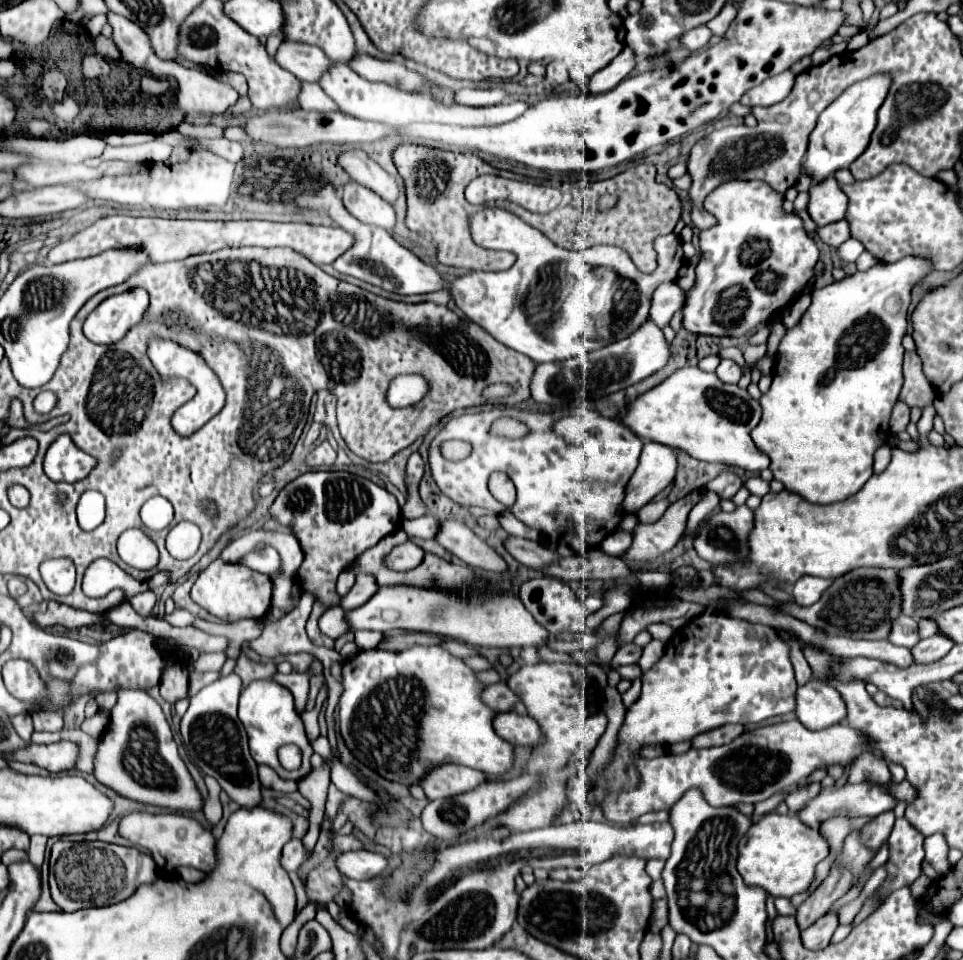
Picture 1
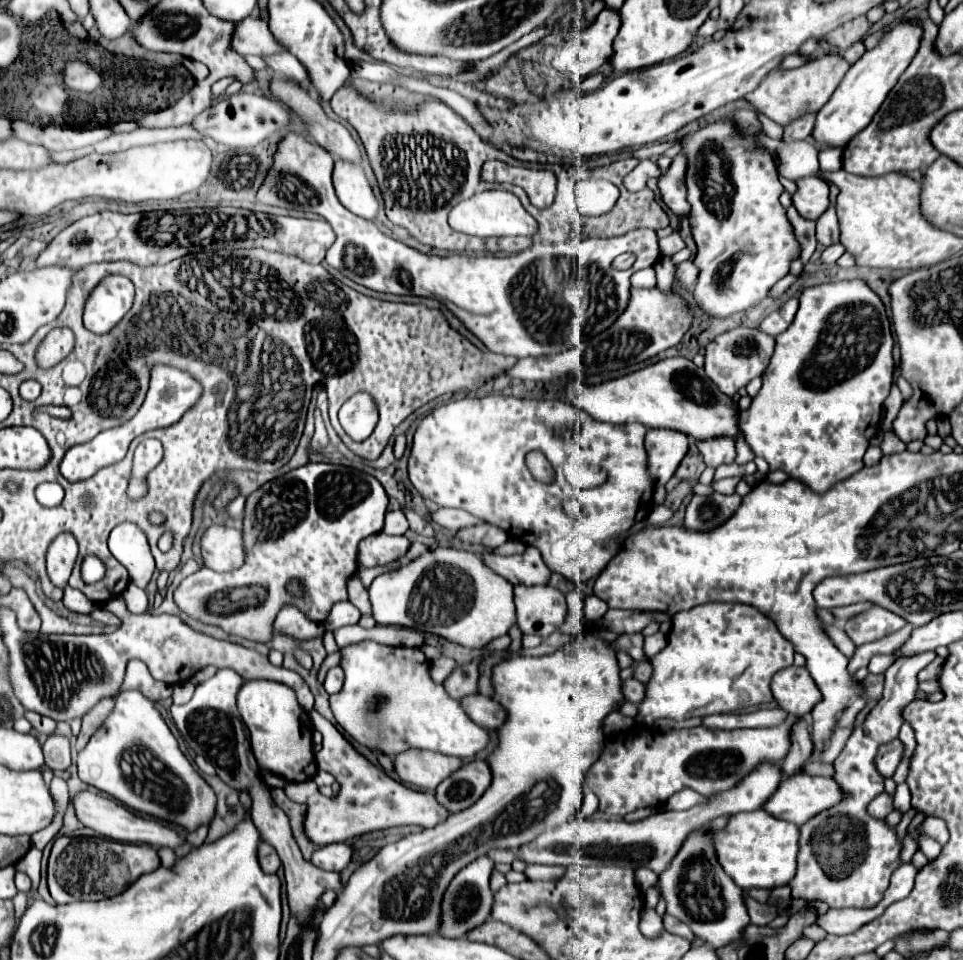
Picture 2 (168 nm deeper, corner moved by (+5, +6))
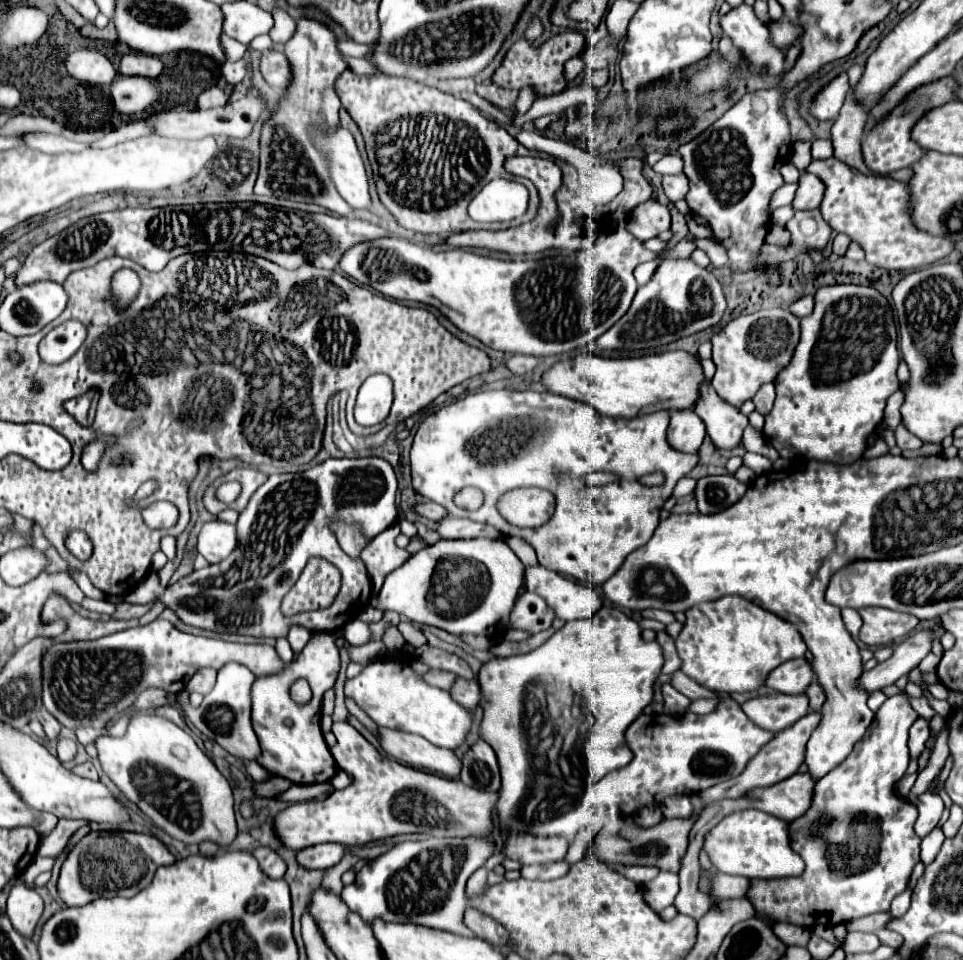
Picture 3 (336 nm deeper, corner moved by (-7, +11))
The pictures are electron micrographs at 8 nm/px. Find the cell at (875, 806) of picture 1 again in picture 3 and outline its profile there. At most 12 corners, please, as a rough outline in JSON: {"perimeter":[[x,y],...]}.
{"perimeter":[[795,773],[737,803],[783,821],[811,807],[817,779]]}

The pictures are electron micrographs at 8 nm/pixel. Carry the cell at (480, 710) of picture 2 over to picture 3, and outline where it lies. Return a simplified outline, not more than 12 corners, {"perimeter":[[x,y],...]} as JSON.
{"perimeter":[[457,679],[451,697],[473,711],[483,705],[477,681]]}

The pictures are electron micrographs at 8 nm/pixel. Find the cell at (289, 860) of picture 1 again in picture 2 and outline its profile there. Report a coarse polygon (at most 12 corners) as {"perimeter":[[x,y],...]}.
{"perimeter":[[261,842],[259,866],[267,874],[275,874],[281,866],[275,848]]}

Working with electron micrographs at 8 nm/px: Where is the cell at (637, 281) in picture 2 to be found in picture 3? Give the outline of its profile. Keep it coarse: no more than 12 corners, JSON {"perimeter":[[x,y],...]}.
{"perimeter":[[659,261],[641,263],[635,269],[635,279],[645,285],[655,275]]}

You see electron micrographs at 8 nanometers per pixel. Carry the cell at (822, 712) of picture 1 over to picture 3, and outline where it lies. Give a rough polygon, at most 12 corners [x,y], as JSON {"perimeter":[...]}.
{"perimeter":[[789,659],[767,677],[767,687],[803,695],[815,681],[807,659]]}

